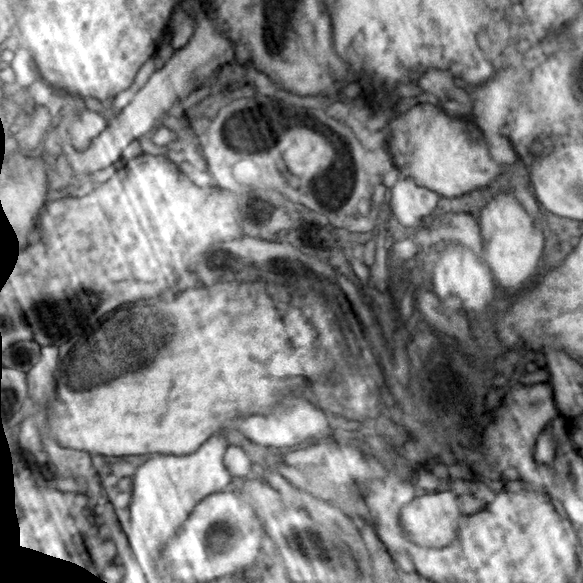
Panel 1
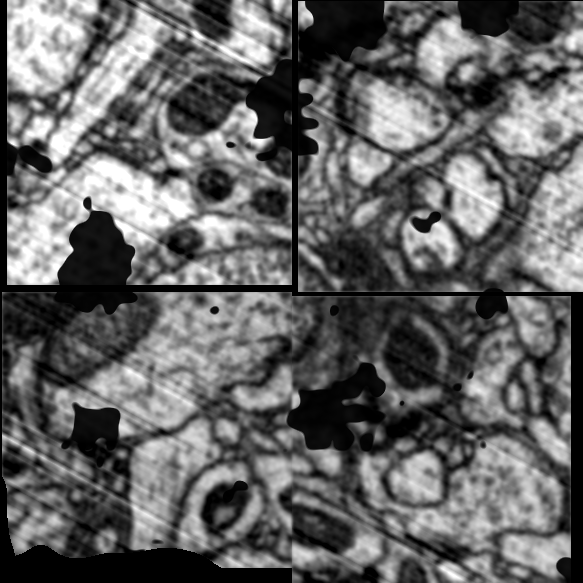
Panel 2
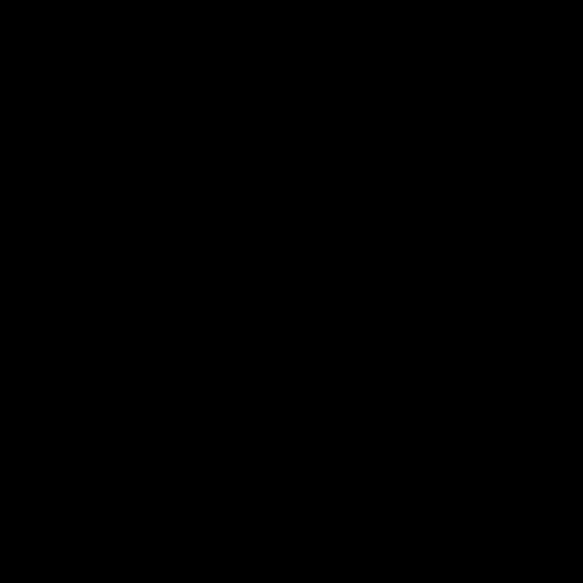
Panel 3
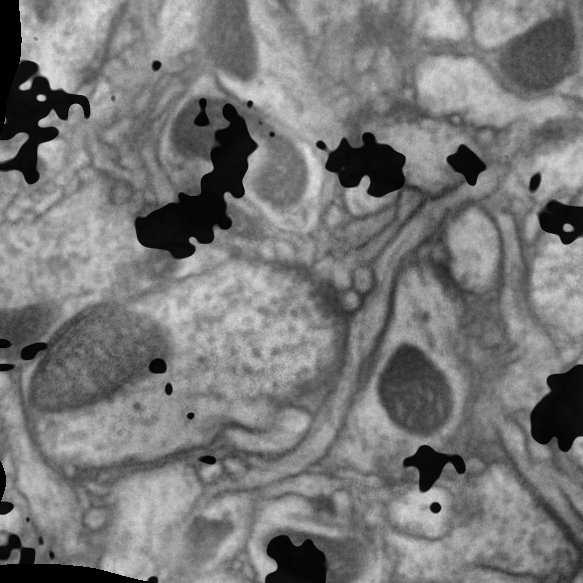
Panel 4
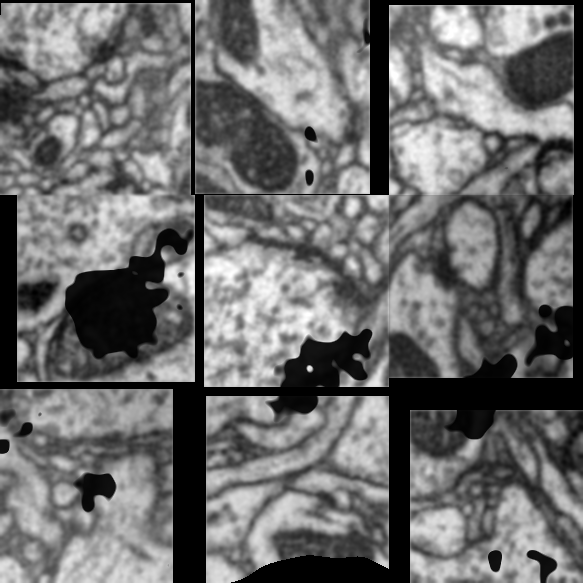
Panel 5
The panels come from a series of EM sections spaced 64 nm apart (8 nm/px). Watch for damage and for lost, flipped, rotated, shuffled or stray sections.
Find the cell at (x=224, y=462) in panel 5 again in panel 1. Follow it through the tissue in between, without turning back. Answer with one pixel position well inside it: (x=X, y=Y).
(x=236, y=460)

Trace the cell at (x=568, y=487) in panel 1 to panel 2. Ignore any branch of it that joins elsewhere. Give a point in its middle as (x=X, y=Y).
(x=541, y=429)

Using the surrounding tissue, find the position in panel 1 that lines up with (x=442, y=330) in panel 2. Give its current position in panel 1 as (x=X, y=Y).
(x=482, y=376)

